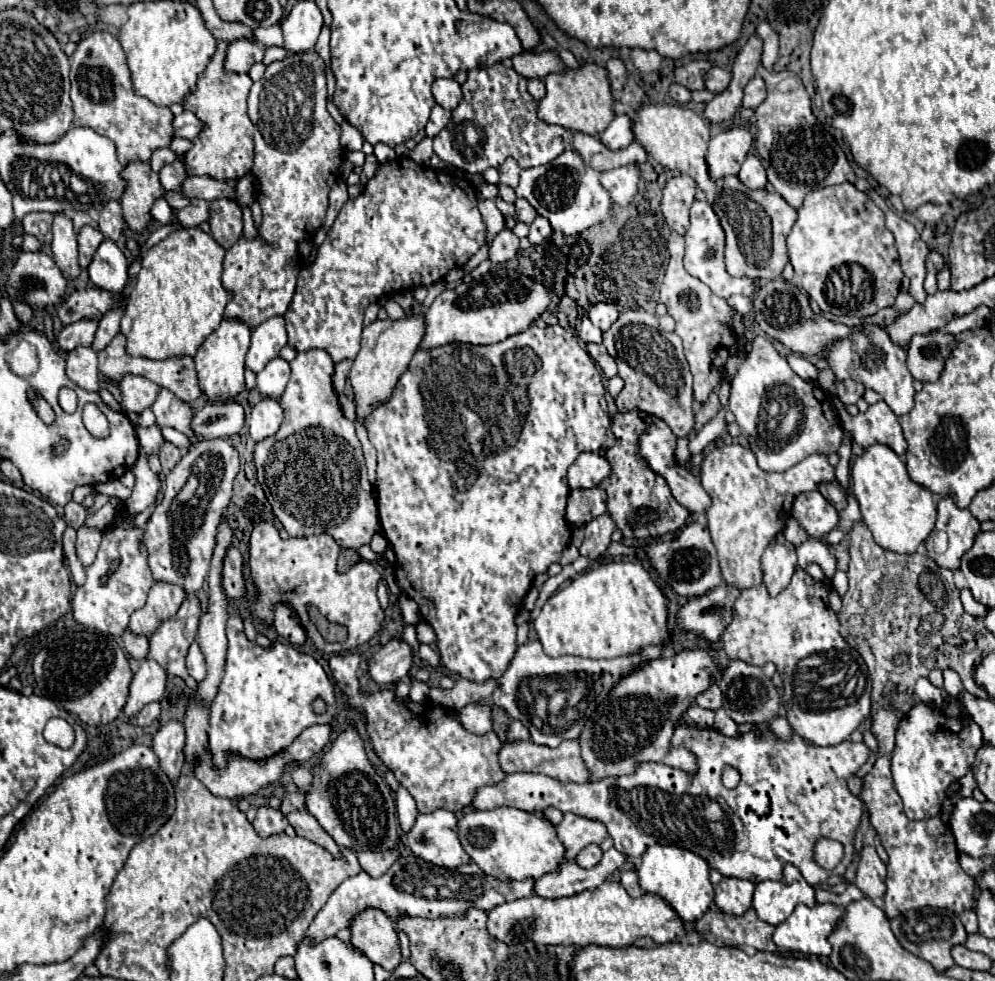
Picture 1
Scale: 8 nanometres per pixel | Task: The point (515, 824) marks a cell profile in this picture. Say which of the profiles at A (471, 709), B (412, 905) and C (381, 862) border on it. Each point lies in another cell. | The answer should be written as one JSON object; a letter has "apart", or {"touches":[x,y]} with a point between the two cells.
{"A":"apart","B":{"touches":[498,878]},"C":"apart"}

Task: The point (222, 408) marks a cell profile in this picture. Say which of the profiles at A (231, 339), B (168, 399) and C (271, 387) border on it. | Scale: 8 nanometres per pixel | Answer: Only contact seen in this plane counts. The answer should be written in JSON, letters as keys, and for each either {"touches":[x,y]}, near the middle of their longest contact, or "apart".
{"A":{"touches":[221,400]},"B":{"touches":[191,425]},"C":"apart"}

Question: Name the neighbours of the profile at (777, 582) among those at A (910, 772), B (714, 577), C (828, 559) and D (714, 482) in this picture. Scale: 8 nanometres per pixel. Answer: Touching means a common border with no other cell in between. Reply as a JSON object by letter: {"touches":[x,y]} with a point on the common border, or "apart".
{"A":"apart","B":"apart","C":{"touches":[796,558]},"D":{"touches":[761,557]}}

